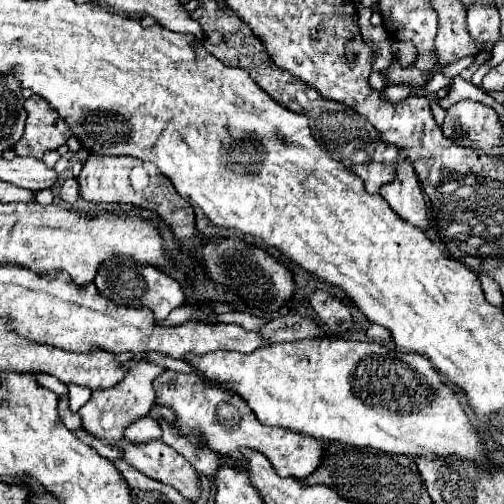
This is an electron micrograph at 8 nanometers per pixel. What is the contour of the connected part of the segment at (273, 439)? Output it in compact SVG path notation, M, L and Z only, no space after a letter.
M166 370L154 380L154 390L156 402L166 404L174 410L176 426L182 432L200 432L206 440L206 446L214 452L220 452L224 456L238 456L238 448L254 448L272 462L280 476L294 476L300 480L308 478L310 472L314 472L324 460L324 450L328 446L324 440L260 424L238 394L232 394L230 390L224 390L218 384L210 384L196 372L180 374Z

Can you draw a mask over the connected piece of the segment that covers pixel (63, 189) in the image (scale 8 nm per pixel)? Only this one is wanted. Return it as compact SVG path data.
M68 178L62 186L60 186L60 198L66 204L76 204L76 200L80 198L80 188L78 188L78 180L76 178Z

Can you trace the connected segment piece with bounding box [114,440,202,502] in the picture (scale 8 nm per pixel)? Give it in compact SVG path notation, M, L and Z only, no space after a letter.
M122 440L122 442L114 444L114 446L118 446L118 448L124 450L124 460L128 464L132 464L134 468L138 468L146 476L150 476L150 478L154 478L158 482L164 482L164 484L176 488L188 502L196 502L200 498L202 484L200 484L198 472L194 470L194 466L184 456L180 456L174 448L170 448L162 440L154 440L154 442L146 442L146 444L130 444L130 442Z

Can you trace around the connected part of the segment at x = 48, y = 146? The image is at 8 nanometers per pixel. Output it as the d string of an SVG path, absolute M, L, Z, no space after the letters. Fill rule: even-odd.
M32 96L24 102L24 110L28 114L24 136L16 142L16 156L32 156L42 158L46 150L56 150L66 144L72 136L70 128L62 122L56 110L40 96Z

